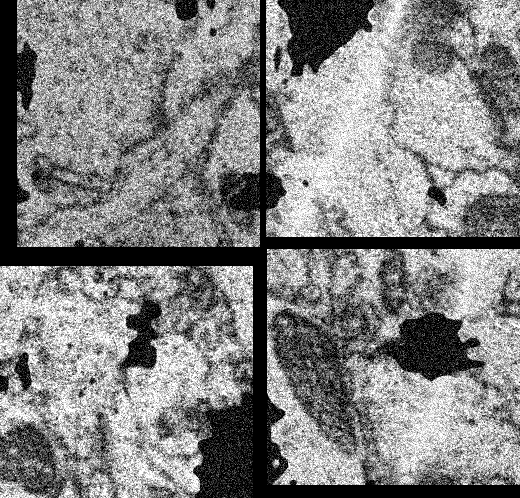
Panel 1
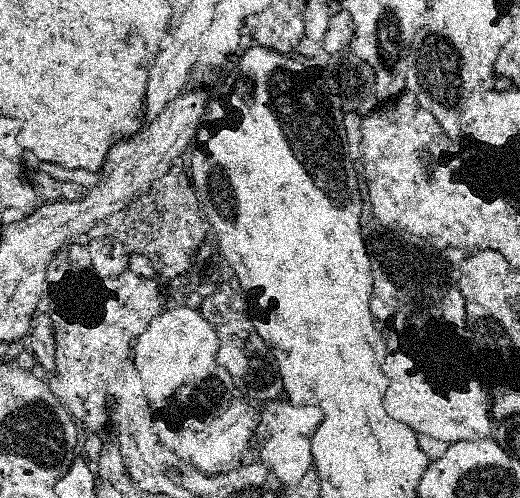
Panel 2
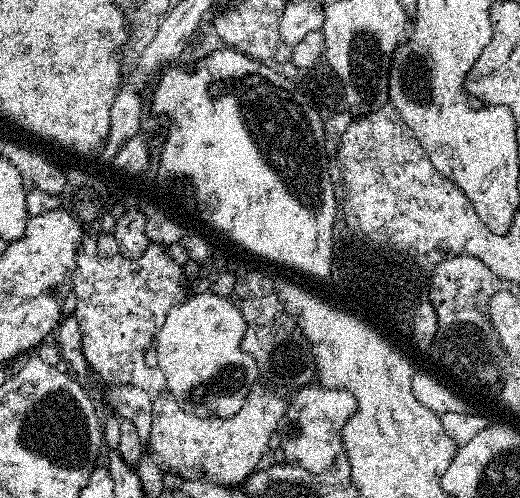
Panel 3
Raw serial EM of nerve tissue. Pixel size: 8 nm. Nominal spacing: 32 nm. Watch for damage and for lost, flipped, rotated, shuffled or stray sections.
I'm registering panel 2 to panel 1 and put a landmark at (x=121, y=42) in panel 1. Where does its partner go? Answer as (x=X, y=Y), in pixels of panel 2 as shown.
(x=107, y=36)

